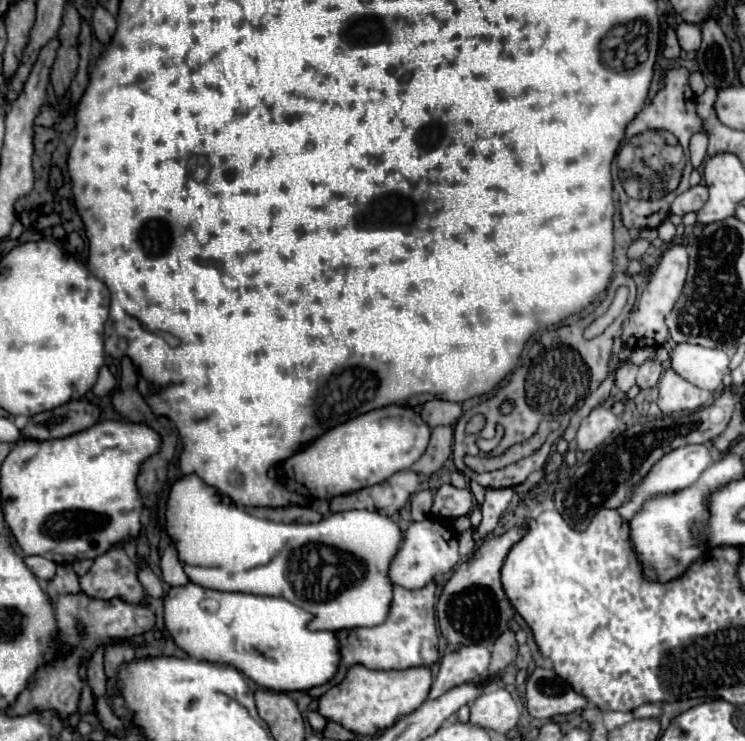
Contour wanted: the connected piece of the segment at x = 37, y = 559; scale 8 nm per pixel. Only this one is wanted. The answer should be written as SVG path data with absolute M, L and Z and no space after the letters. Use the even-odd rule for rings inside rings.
M29 556L25 558L25 564L29 566L29 570L39 578L39 580L51 580L55 576L55 562L41 558L41 556Z

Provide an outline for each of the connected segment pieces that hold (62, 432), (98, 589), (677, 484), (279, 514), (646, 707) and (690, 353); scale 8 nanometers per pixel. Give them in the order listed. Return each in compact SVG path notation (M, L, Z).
M71 400L59 408L31 416L29 424L21 430L21 436L29 440L65 438L93 426L97 418L99 418L99 410L93 404Z
M111 546L105 554L101 554L93 560L93 566L81 578L81 588L89 598L95 598L95 600L121 598L125 602L137 604L137 602L141 602L141 596L143 596L143 588L137 580L137 568L135 568L135 564L131 562L131 558L125 554L125 550L121 546Z
M691 444L691 446L685 446L685 448L677 448L669 454L665 454L651 470L649 474L645 476L645 480L641 480L641 484L633 490L631 498L627 502L623 502L617 512L623 520L631 520L643 506L647 500L651 498L659 498L659 496L669 496L669 494L677 494L689 486L693 486L699 476L703 474L703 470L711 464L711 454L709 454L709 448L703 446L703 444Z
M283 506L283 508L249 508L249 514L273 522L317 522L323 516L311 508L303 506Z
M646 703L633 710L633 716L635 719L659 717L661 712L661 707L654 704Z
M677 344L671 352L671 368L687 382L705 388L709 392L717 390L729 366L729 356L725 350L701 348L695 344Z

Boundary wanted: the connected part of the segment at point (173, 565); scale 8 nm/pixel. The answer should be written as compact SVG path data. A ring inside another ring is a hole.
M169 546L161 556L161 576L163 582L169 586L183 586L189 582L187 574L183 572L183 564L177 558L175 546Z

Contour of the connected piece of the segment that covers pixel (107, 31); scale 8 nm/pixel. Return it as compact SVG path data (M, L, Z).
M97 4L93 10L93 30L95 30L95 36L101 40L101 44L109 44L115 28L117 28L115 16L109 14L103 4Z

